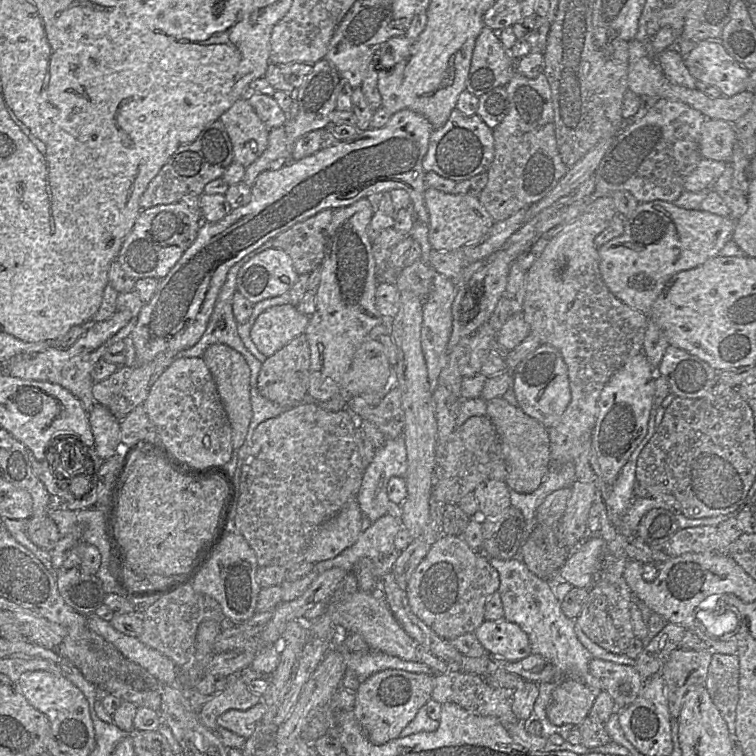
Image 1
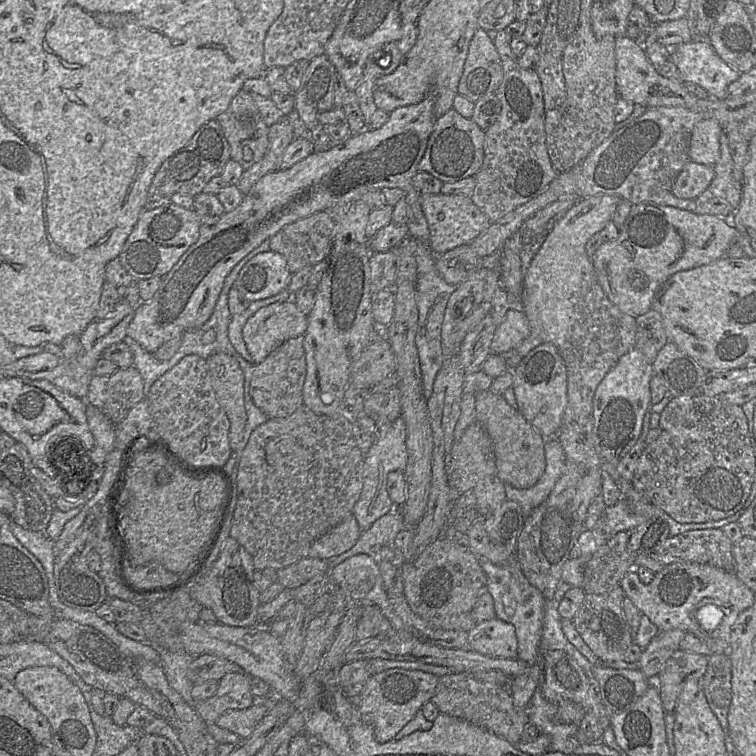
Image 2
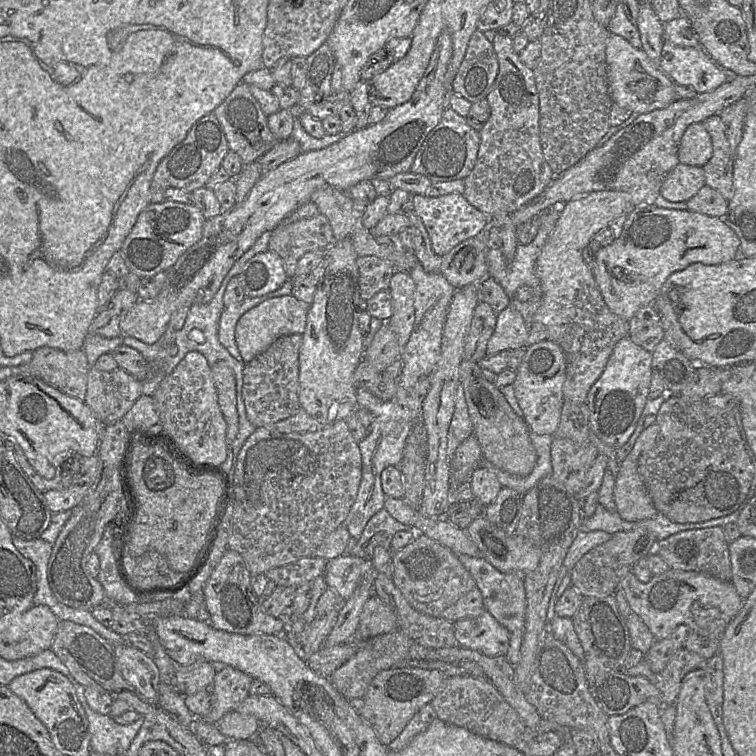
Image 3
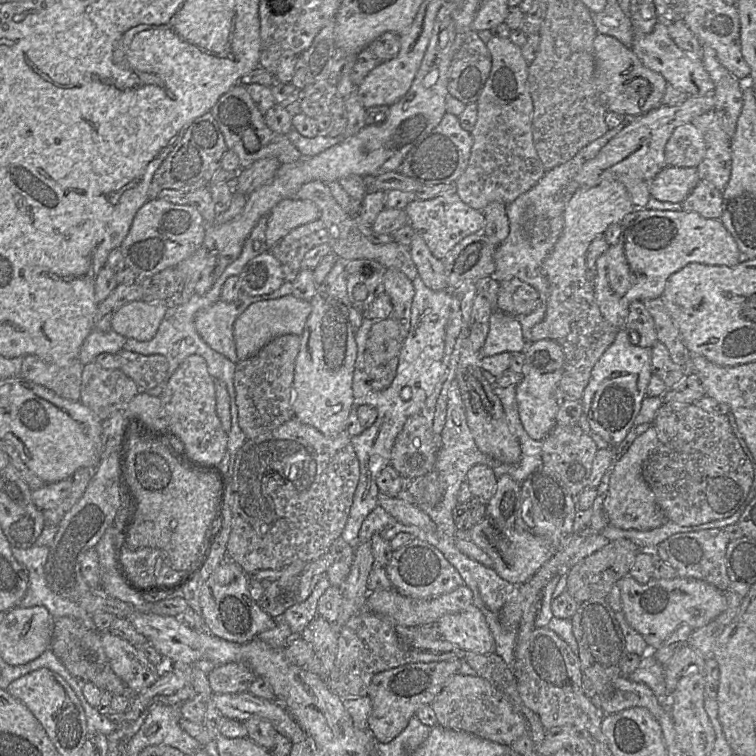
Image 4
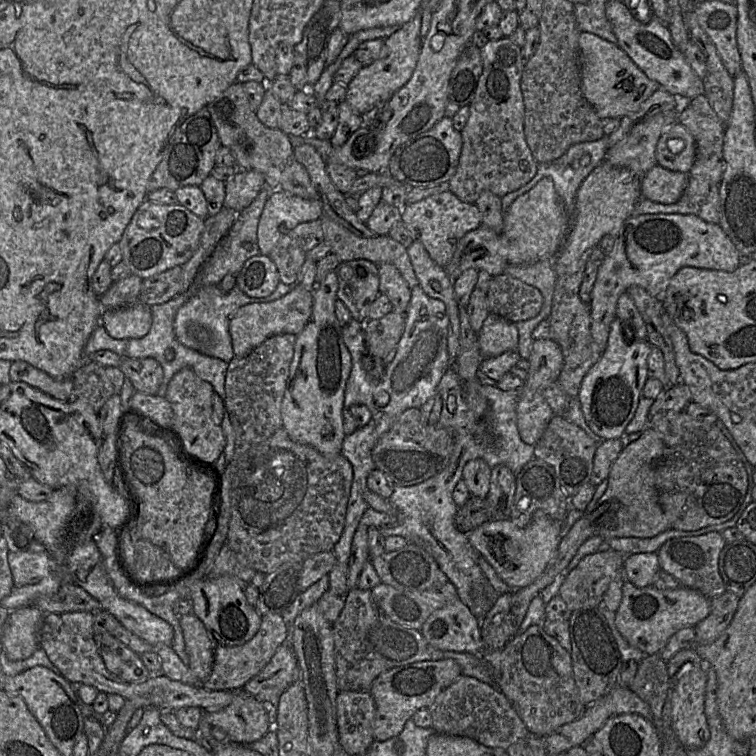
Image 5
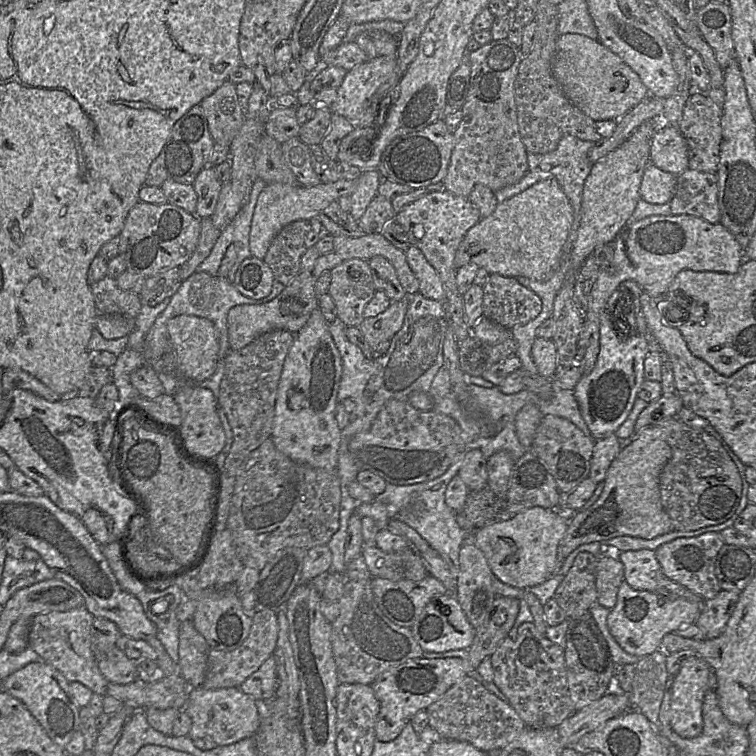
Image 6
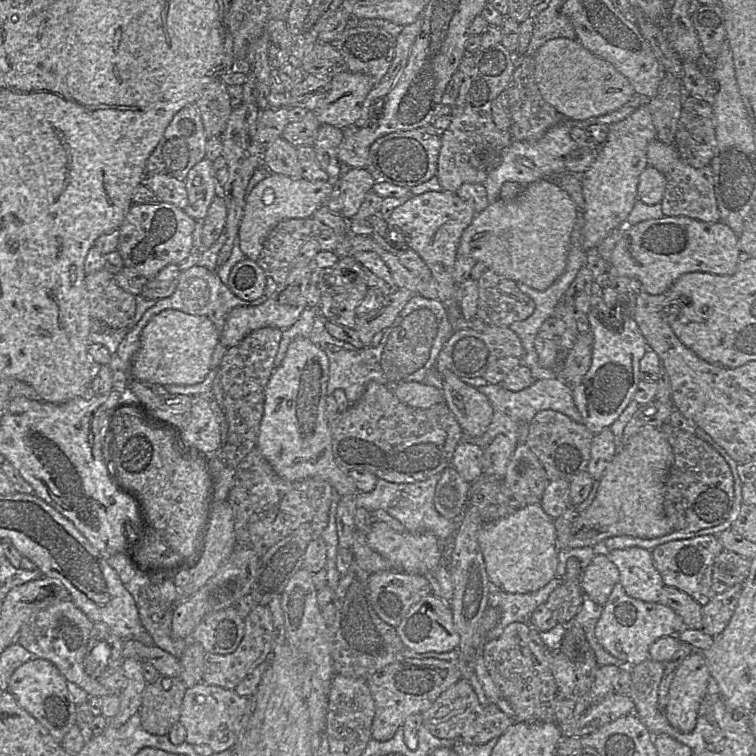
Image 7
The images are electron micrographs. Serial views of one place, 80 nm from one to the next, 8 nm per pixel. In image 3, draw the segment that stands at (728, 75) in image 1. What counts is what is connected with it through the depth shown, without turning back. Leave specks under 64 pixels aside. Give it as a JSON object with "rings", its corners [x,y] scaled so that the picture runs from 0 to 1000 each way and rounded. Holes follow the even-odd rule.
{"rings":[[[878,54],[870,89],[893,111],[913,114],[923,124],[963,108],[959,93],[929,62],[901,62]]]}

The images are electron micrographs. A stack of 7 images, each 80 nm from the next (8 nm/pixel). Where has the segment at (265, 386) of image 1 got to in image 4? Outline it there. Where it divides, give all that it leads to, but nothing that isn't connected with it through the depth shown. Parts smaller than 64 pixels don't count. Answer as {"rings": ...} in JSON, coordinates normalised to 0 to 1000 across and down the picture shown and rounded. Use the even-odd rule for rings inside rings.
{"rings":[[[380,442],[362,447],[337,471],[312,480],[310,492],[315,561],[327,581],[353,573],[388,553],[386,520],[398,446]]]}

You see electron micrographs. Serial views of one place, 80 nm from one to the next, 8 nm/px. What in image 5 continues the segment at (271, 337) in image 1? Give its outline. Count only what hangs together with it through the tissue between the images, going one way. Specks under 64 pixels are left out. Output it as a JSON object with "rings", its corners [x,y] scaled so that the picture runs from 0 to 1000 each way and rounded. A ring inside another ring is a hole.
{"rings":[[[390,377],[382,388],[368,397],[354,401],[328,402],[313,409],[303,425],[308,466],[312,474],[328,471],[353,447],[369,442],[394,444],[413,415],[414,385]]]}

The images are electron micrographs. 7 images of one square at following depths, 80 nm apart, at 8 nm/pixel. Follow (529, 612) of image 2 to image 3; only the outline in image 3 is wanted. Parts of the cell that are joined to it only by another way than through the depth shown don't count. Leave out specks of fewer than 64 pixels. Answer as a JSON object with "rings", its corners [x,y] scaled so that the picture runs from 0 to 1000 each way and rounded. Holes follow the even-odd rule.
{"rings":[[[604,734],[604,738],[623,759],[638,790],[640,806],[665,829],[675,840],[673,858],[668,866],[672,876],[681,884],[688,874],[688,857],[694,832],[696,783],[692,761],[689,758],[663,758],[639,738],[627,738],[618,734]]]}

